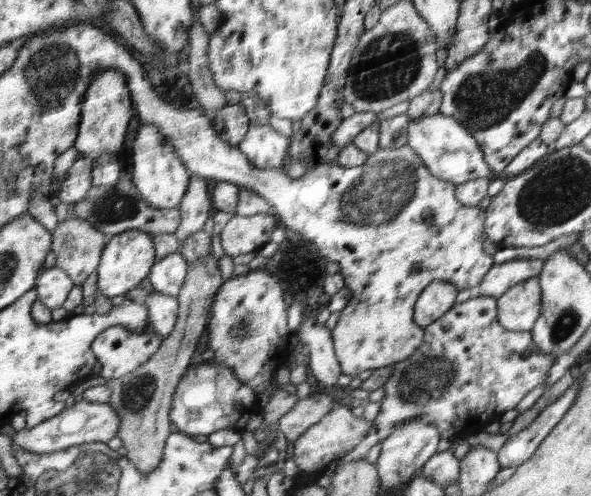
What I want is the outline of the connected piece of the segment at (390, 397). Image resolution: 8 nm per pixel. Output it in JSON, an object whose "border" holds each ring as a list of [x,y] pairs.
{"border":[[[478,296],[460,304],[455,304],[446,311],[438,321],[430,323],[425,328],[425,341],[411,354],[411,357],[395,362],[391,366],[393,372],[387,378],[385,396],[380,402],[379,414],[371,425],[369,434],[361,443],[341,458],[338,466],[363,460],[369,454],[369,449],[381,444],[401,426],[422,419],[433,424],[451,443],[466,440],[471,433],[483,432],[493,421],[500,421],[502,415],[517,408],[517,403],[539,383],[545,381],[547,371],[553,365],[553,355],[535,351],[535,342],[531,330],[526,332],[510,332],[498,322],[498,300],[491,296]]]}

